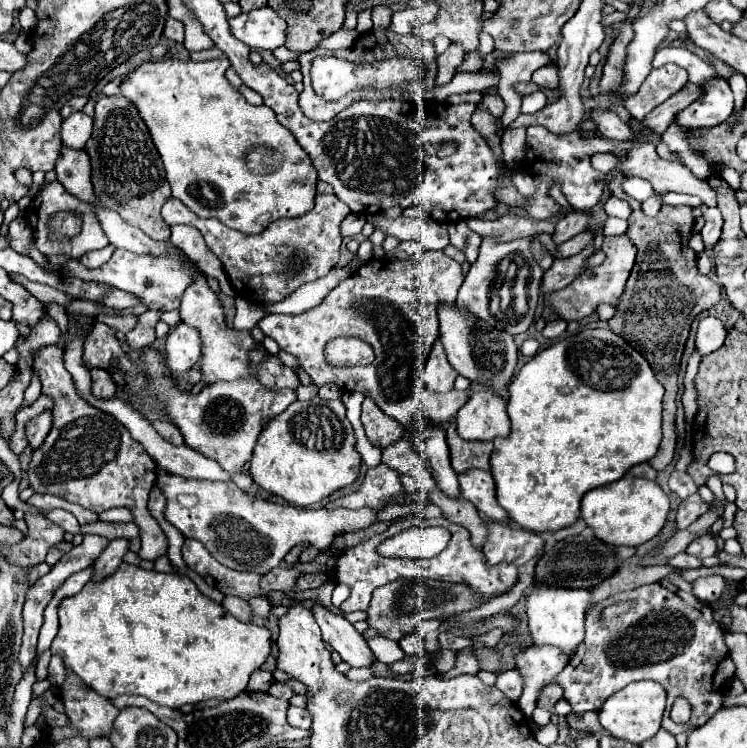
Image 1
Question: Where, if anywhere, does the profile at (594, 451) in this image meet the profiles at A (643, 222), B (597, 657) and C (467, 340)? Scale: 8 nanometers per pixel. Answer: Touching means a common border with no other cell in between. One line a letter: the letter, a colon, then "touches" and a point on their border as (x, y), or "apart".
A: touches (656, 379)
B: apart
C: touches (508, 386)

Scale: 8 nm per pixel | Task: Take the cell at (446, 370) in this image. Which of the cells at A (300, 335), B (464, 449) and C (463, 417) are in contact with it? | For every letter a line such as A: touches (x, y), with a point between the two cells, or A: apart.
A: touches (422, 372)
B: apart
C: apart

